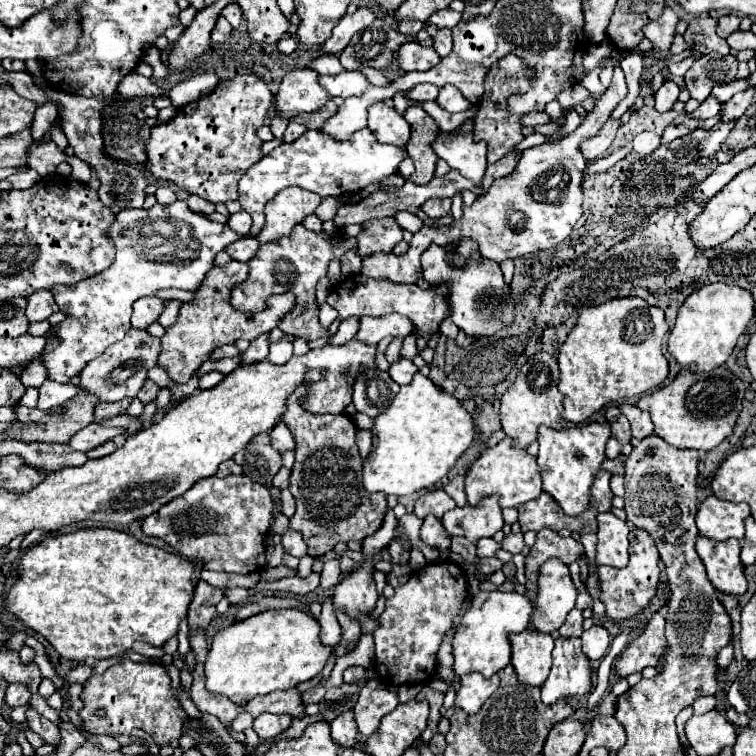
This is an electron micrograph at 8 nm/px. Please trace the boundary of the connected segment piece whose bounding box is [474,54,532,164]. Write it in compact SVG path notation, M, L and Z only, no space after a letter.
M508 54L502 60L498 60L484 80L484 96L478 104L478 118L474 126L474 140L484 140L488 144L488 164L494 164L500 160L506 152L514 150L522 140L522 114L512 114L508 110L508 96L512 94L526 94L532 88L532 72L522 62L522 58Z

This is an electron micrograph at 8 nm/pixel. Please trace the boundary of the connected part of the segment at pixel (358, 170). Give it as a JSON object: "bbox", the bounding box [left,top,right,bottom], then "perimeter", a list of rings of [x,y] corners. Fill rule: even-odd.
{"bbox":[238,128,404,234],"perimeter":[[[368,128],[356,132],[352,138],[342,142],[328,138],[318,130],[306,130],[298,140],[280,144],[260,162],[256,162],[250,170],[246,170],[246,174],[240,178],[240,188],[238,188],[240,204],[252,216],[254,234],[258,234],[266,224],[266,216],[264,216],[266,204],[282,188],[300,186],[318,192],[322,198],[354,194],[366,188],[368,184],[374,184],[376,180],[398,172],[398,164],[402,158],[404,158],[404,150],[396,146],[380,144]],[[362,136],[364,136],[364,152],[362,152]]]}

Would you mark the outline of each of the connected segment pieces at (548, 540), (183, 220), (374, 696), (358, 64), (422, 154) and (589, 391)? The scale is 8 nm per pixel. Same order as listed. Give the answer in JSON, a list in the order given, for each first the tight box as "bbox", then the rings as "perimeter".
[{"bbox":[526,530,584,586],"perimeter":[[[540,530],[536,544],[532,546],[530,556],[526,558],[526,578],[530,586],[530,578],[536,574],[536,560],[548,560],[548,558],[560,558],[564,564],[572,564],[578,560],[578,556],[584,554],[584,546],[576,542],[574,538],[562,538],[554,530]]]},{"bbox":[44,202,230,384],"perimeter":[[[172,202],[168,206],[156,204],[150,210],[138,208],[138,210],[122,210],[116,214],[114,224],[108,228],[108,236],[114,242],[116,248],[116,258],[114,262],[100,274],[90,276],[74,286],[54,286],[52,294],[62,312],[68,314],[68,318],[54,326],[52,330],[60,338],[60,346],[52,352],[46,354],[44,362],[48,368],[48,378],[60,384],[68,384],[72,376],[80,374],[82,368],[86,366],[88,360],[96,358],[102,354],[108,346],[114,342],[122,340],[126,332],[130,330],[130,314],[132,314],[132,304],[142,298],[142,296],[154,296],[158,290],[170,290],[170,288],[180,288],[180,290],[198,290],[206,272],[214,266],[214,256],[226,248],[230,240],[226,240],[224,232],[208,232],[208,218],[204,214],[188,212],[186,202]]]},{"bbox":[354,688,398,734],"perimeter":[[[362,688],[360,698],[354,706],[354,718],[360,734],[374,734],[380,728],[382,716],[390,714],[398,706],[396,692],[390,690],[370,690]]]},{"bbox":[338,18,408,70],"perimeter":[[[378,18],[372,28],[366,28],[350,40],[344,52],[338,56],[344,70],[366,68],[386,68],[392,64],[396,50],[408,42],[408,36],[396,30],[390,18]]]},{"bbox":[404,106,440,184],"perimeter":[[[408,106],[404,118],[412,128],[412,136],[406,144],[406,152],[414,160],[414,168],[416,168],[408,180],[414,184],[428,184],[434,178],[434,168],[438,160],[432,142],[440,134],[440,128],[420,106]]]},{"bbox":[558,298,670,424],"perimeter":[[[614,298],[600,306],[594,308],[590,306],[588,310],[584,310],[558,352],[558,364],[560,364],[558,390],[566,394],[562,416],[568,422],[580,424],[594,412],[598,412],[602,406],[662,386],[670,372],[668,360],[662,354],[662,338],[666,336],[666,332],[668,324],[664,320],[664,310],[650,306],[642,298]]]}]

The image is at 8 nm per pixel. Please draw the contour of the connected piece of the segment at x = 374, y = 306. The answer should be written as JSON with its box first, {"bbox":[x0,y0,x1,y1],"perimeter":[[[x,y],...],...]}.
{"bbox":[326,274,448,338],"perimeter":[[[362,274],[344,278],[340,284],[340,292],[332,292],[326,300],[340,316],[386,316],[390,312],[404,312],[414,324],[414,328],[430,338],[438,332],[438,326],[444,318],[448,318],[448,302],[444,302],[444,294],[438,294],[436,288],[422,290],[416,284],[394,284],[384,278],[364,278]]]}

